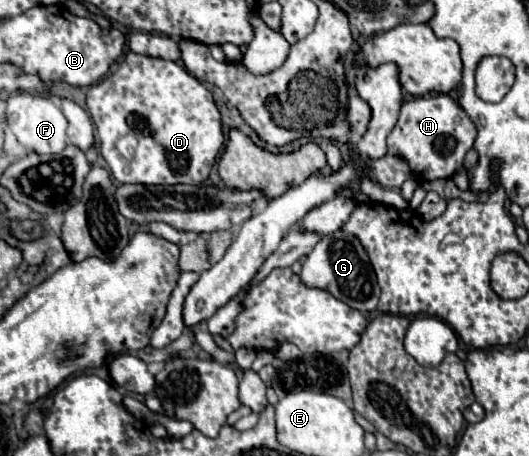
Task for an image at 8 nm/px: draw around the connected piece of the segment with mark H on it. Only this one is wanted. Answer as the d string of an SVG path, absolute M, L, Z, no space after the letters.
M434 93L402 103L398 123L388 135L388 153L402 157L410 165L416 181L436 181L452 177L462 169L464 155L472 149L474 139L476 125L464 109L450 95Z

